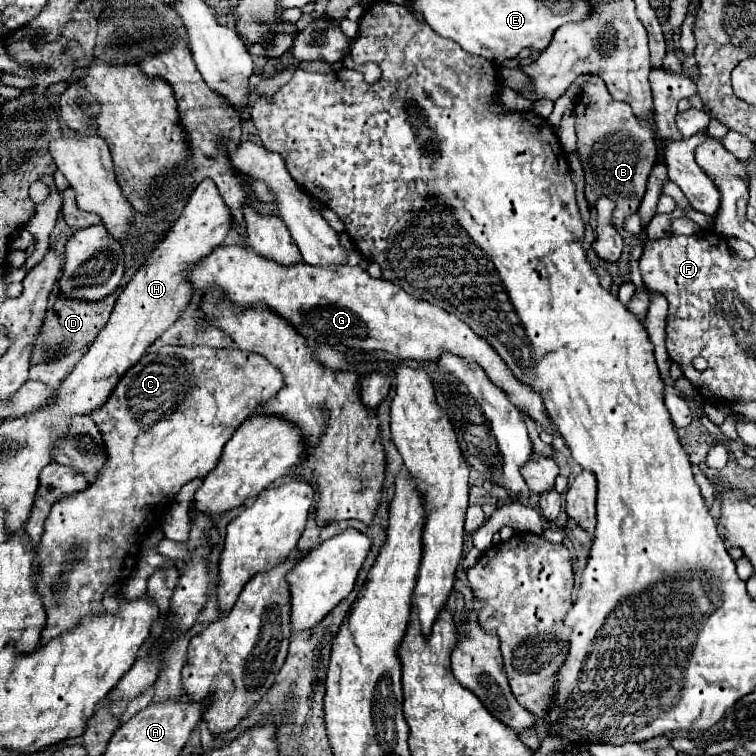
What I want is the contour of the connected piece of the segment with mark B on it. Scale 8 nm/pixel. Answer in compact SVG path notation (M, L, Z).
M590 77L582 87L582 97L576 103L576 135L578 153L586 175L586 199L594 205L596 197L606 195L616 201L614 227L624 229L624 219L638 211L648 175L656 163L656 143L652 127L638 121L628 103L618 103L606 89L604 81Z

